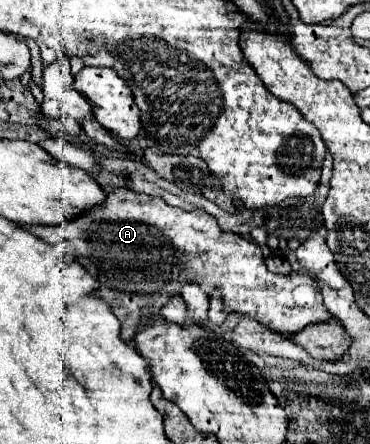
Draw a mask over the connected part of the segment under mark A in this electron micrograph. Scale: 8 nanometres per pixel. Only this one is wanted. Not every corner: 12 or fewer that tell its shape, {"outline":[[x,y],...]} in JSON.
{"outline":[[127,187],[61,225],[121,339],[183,285],[293,335],[329,321],[317,283]]}

